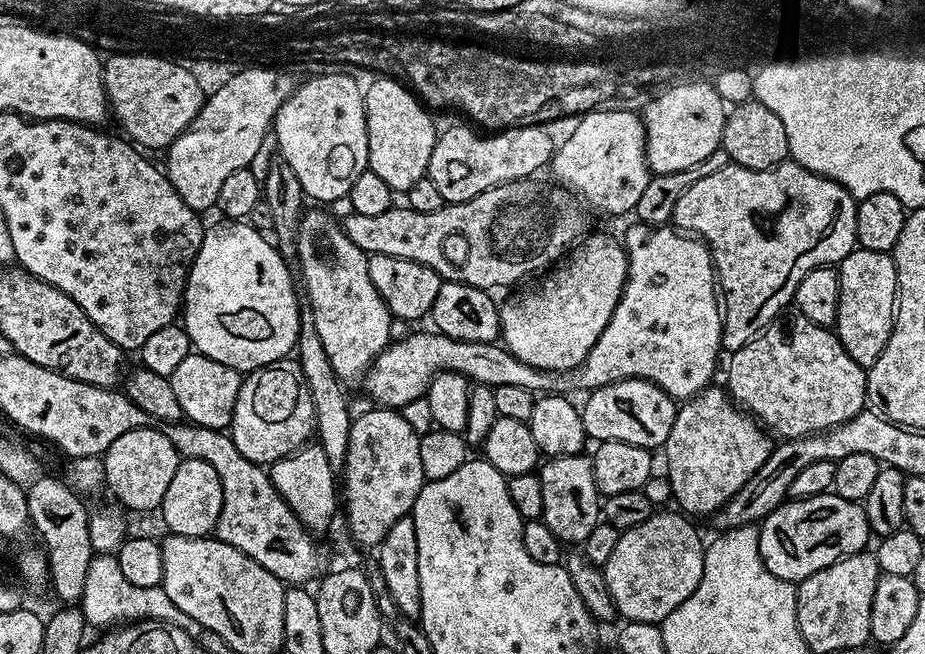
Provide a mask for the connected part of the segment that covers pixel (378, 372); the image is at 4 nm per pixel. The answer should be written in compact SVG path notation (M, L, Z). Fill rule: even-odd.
M639 222L633 225L622 236L623 247L628 253L628 280L624 284L624 293L620 296L610 322L606 322L598 342L577 368L572 368L569 372L538 370L514 358L514 354L510 354L503 343L466 342L441 336L435 330L427 330L428 332L416 332L405 340L393 339L387 348L377 354L376 361L362 381L362 387L377 405L397 410L402 410L408 403L423 397L430 382L439 372L457 372L468 377L472 384L484 384L490 389L498 386L522 386L534 394L572 394L575 388L591 390L619 380L648 380L657 384L667 396L677 402L690 399L700 389L713 383L716 359L722 353L724 317L722 304L718 299L718 281L716 270L712 266L712 252L703 240L675 227Z

